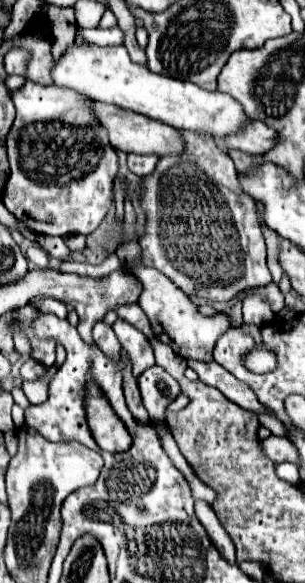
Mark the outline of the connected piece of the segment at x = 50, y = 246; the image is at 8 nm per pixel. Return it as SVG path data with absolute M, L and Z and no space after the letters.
M40 234L38 237L40 246L53 258L62 261L69 257L69 249L62 237Z

